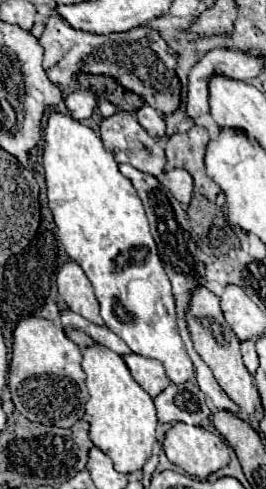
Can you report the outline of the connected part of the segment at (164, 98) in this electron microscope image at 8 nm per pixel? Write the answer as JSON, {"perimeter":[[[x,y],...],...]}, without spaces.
{"perimeter":[[[51,16],[47,28],[39,38],[45,50],[43,68],[57,86],[67,86],[69,78],[77,72],[103,74],[117,80],[125,90],[141,96],[151,108],[159,110],[163,116],[171,116],[181,106],[181,82],[177,78],[177,52],[169,48],[161,32],[149,26],[137,26],[127,32],[111,34],[91,34],[77,30],[63,22],[61,16]]]}

